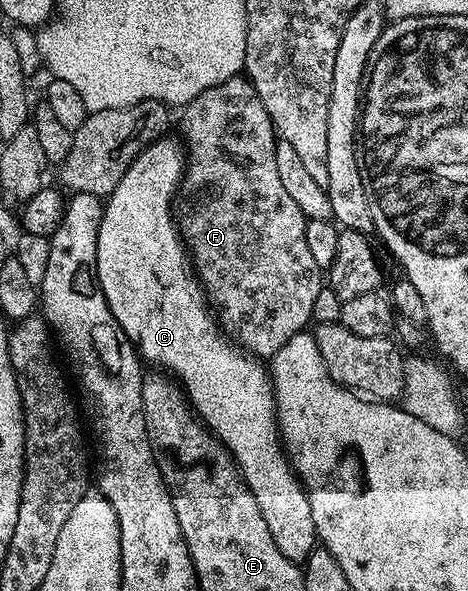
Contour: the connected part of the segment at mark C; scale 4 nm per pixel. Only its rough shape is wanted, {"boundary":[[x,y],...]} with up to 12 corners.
{"boundary":[[157,138],[107,195],[96,283],[178,379],[282,554],[318,546],[269,367],[224,334]]}

